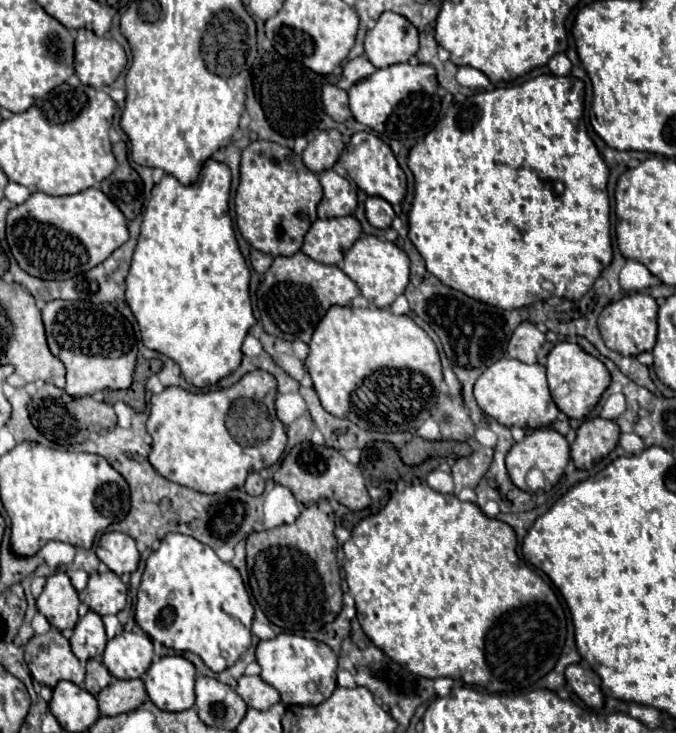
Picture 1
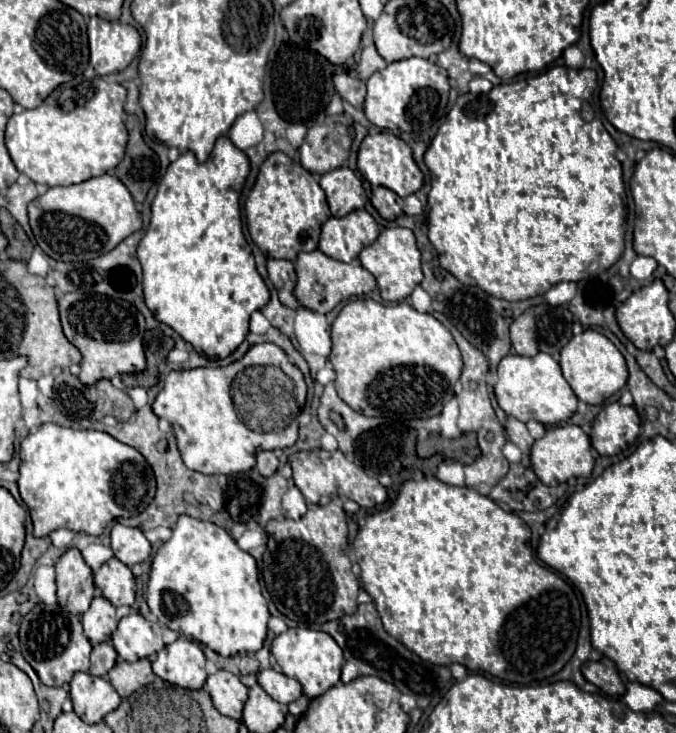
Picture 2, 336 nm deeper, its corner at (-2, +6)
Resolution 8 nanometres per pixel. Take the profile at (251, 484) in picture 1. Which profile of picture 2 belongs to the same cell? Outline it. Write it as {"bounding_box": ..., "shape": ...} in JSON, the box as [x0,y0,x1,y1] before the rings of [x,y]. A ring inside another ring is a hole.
{"bounding_box":[258,451,278,477],"shape":[[[260,451],[258,453],[258,471],[268,477],[268,475],[274,475],[276,469],[278,469],[278,457],[274,455],[274,451]]]}

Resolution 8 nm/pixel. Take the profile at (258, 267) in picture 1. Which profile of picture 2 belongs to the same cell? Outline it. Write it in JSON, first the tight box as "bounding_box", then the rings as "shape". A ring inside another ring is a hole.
{"bounding_box":[268,259,302,309],"shape":[[[268,259],[268,277],[274,283],[282,305],[290,307],[290,309],[302,309],[302,305],[298,303],[296,295],[294,295],[294,287],[296,287],[296,269],[292,261],[282,261],[282,259]]]}

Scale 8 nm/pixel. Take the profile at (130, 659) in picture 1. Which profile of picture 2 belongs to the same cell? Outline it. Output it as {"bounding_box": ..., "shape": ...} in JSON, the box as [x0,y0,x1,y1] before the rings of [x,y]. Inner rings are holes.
{"bounding_box":[112,613,164,661],"shape":[[[132,613],[120,619],[118,629],[112,635],[118,655],[126,661],[138,661],[150,657],[164,647],[162,631],[158,625],[152,625],[140,613]]]}

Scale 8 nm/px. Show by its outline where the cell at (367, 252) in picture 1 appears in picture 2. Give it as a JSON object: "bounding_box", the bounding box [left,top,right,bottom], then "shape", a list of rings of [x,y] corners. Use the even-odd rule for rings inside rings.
{"bounding_box":[360,227,422,301],"shape":[[[390,227],[390,229],[384,229],[378,239],[368,245],[366,249],[362,249],[360,253],[360,263],[362,267],[366,267],[378,281],[378,289],[380,289],[380,295],[384,301],[402,301],[406,299],[416,285],[420,285],[422,281],[422,257],[420,257],[420,251],[416,247],[416,237],[410,229],[404,229],[404,227]]]}

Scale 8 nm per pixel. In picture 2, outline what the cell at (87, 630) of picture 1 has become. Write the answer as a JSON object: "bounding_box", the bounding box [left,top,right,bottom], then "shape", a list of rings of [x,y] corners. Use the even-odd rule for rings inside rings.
{"bounding_box":[82,595,118,645],"shape":[[[102,595],[94,597],[90,609],[82,615],[82,625],[84,625],[86,637],[90,639],[92,645],[110,641],[110,635],[114,633],[114,629],[118,625],[114,605],[108,599],[104,599]]]}

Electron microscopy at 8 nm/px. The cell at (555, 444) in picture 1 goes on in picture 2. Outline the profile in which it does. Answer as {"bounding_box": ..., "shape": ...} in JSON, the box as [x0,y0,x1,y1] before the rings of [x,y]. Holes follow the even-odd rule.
{"bounding_box":[532,425,594,485],"shape":[[[578,425],[550,427],[546,435],[534,443],[532,465],[544,485],[560,485],[566,483],[570,477],[588,477],[594,469],[590,437]]]}

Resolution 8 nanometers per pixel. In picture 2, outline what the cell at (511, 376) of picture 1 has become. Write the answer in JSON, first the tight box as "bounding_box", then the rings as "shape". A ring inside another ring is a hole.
{"bounding_box":[494,353,578,425],"shape":[[[538,353],[534,357],[506,355],[498,365],[498,381],[494,385],[498,405],[522,423],[540,421],[544,425],[556,425],[568,421],[578,409],[578,397],[566,383],[558,361],[548,353]]]}

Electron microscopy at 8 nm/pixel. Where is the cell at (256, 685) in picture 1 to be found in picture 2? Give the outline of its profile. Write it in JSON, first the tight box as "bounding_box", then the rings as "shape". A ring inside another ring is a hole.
{"bounding_box":[258,669,302,703],"shape":[[[266,669],[258,673],[258,683],[266,689],[266,693],[270,693],[272,699],[276,699],[278,703],[292,703],[302,695],[302,685],[284,675],[278,669]]]}

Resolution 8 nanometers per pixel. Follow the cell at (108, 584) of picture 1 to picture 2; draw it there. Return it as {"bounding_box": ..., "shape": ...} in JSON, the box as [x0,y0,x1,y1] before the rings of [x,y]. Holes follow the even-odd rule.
{"bounding_box":[94,557,136,607],"shape":[[[112,557],[108,563],[104,563],[94,573],[94,583],[114,607],[134,603],[136,581],[130,567],[124,565],[120,559]]]}

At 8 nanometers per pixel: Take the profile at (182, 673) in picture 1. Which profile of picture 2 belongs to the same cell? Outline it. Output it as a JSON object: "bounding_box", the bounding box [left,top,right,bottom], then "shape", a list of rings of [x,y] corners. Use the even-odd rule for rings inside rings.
{"bounding_box":[152,639,206,689],"shape":[[[176,639],[158,651],[158,657],[152,663],[154,673],[184,689],[200,689],[206,681],[206,657],[200,645],[188,639]]]}

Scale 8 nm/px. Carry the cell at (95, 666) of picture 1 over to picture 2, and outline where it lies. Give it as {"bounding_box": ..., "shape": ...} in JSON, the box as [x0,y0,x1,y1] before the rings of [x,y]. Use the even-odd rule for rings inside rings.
{"bounding_box":[90,643,118,677],"shape":[[[98,643],[94,645],[92,649],[92,655],[90,655],[90,675],[96,675],[96,677],[108,677],[108,671],[114,667],[114,663],[118,661],[118,653],[116,649],[110,645],[110,643]]]}

